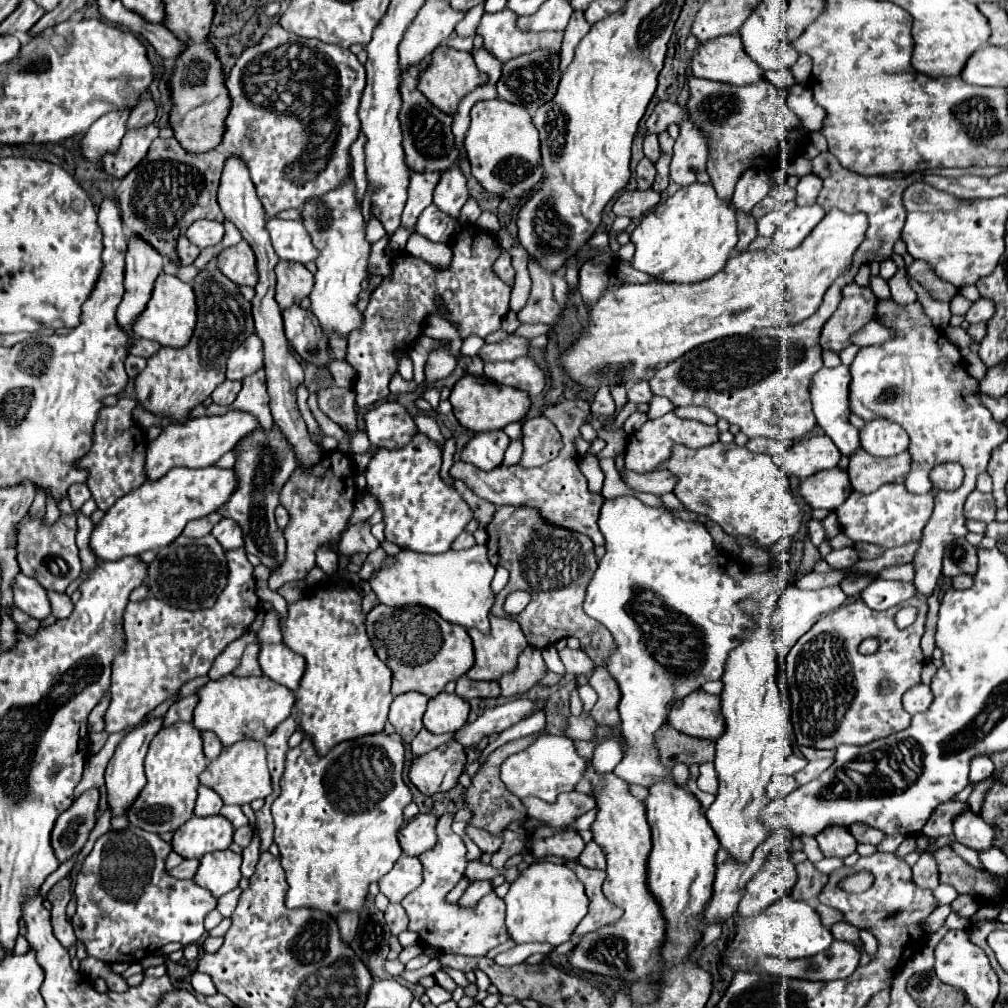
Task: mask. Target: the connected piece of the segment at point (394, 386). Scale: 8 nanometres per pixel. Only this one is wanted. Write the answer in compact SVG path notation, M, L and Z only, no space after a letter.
M396 374L396 378L392 380L392 384L390 384L390 392L392 394L404 394L404 392L412 392L416 388L416 384L414 382L406 382L406 380L402 380L402 376L400 374Z

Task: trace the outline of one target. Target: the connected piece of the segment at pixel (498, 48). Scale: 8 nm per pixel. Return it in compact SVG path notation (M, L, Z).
M502 10L496 14L484 14L478 26L478 34L484 38L486 50L490 50L500 62L508 62L518 54L528 54L536 48L560 50L564 32L544 32L544 34L522 34L514 26L516 14L512 10Z

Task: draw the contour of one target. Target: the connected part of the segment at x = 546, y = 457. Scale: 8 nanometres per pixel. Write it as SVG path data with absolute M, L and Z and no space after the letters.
M530 418L524 422L524 454L520 460L522 468L542 466L556 458L562 450L562 438L556 426L544 418Z

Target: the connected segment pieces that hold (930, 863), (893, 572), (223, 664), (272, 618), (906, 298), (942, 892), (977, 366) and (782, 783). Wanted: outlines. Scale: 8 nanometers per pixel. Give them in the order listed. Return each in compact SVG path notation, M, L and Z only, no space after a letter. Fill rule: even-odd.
M926 850L920 854L918 862L912 866L912 872L914 872L914 884L920 886L920 888L930 888L934 890L940 880L938 880L938 866L936 866L936 858L934 858L934 852Z
M906 562L906 564L894 564L888 568L882 568L878 572L880 578L884 580L900 580L900 582L910 582L914 580L914 564Z
M248 630L242 638L238 638L236 642L232 642L232 644L214 660L214 664L212 664L210 672L208 672L210 680L218 680L218 678L222 678L222 676L232 674L234 668L240 664L240 658L242 658L244 648L246 648L250 642L254 642L254 640L256 640L256 632Z
M271 608L264 617L262 628L258 632L258 644L280 644L282 632L279 628L279 615Z
M898 268L898 272L888 280L888 286L890 286L892 298L898 304L908 304L908 302L914 302L916 300L916 292L910 288L906 268Z
M940 884L940 886L934 890L934 896L938 898L938 904L952 904L954 898L958 896L958 892L954 890L954 886Z
M971 352L964 357L964 361L966 363L968 373L977 381L981 381L986 374L987 368L980 360L978 354L976 352Z
M774 776L770 780L770 784L766 786L766 794L770 800L780 800L786 794L794 792L796 788L798 788L798 784L796 784L794 776Z

